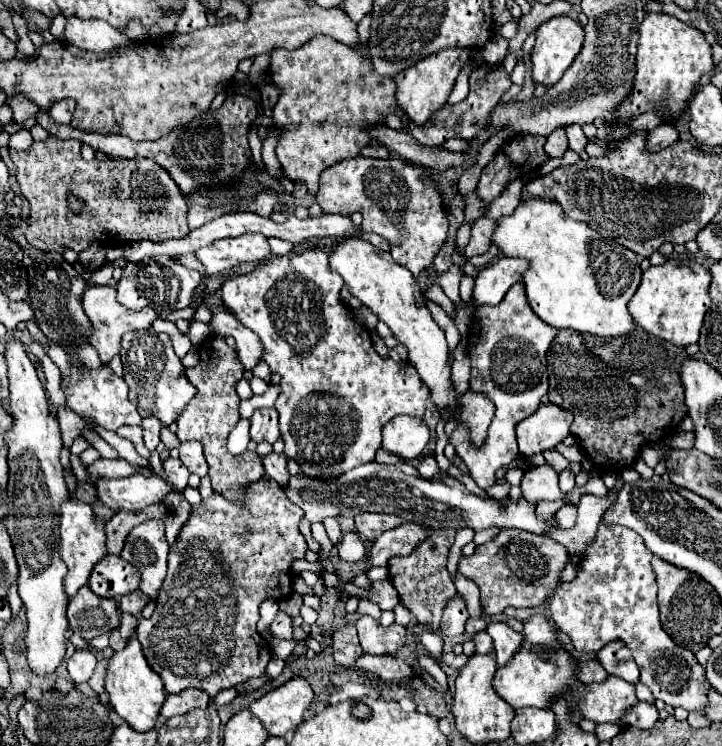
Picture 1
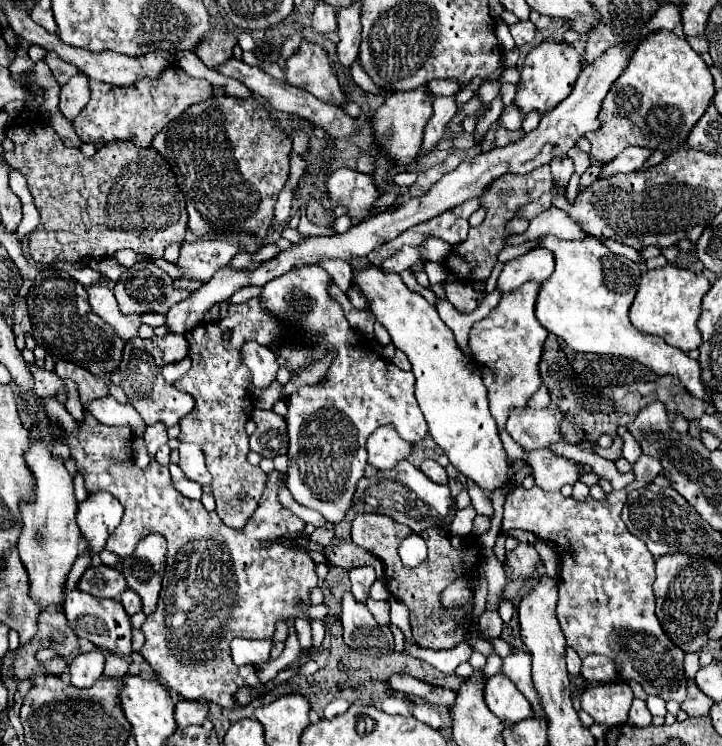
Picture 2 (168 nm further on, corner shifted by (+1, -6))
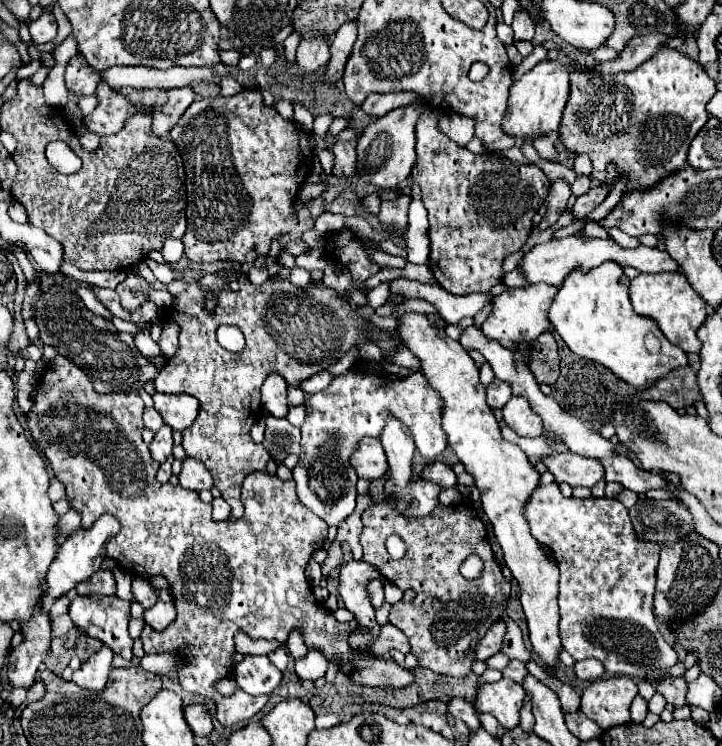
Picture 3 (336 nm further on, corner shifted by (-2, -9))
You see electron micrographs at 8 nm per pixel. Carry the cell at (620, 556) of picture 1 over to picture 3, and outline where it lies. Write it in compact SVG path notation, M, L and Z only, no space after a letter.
M556 483L538 487L528 505L526 519L530 529L542 545L550 547L554 559L560 569L560 639L562 647L574 657L574 661L582 661L594 657L602 661L608 673L612 675L628 675L634 679L644 679L656 683L666 677L666 669L678 663L676 651L662 637L654 611L652 611L652 595L656 585L656 565L658 565L658 545L656 543L640 543L634 537L632 521L628 517L628 509L614 499L608 497L590 497L590 499L574 499L564 497Z

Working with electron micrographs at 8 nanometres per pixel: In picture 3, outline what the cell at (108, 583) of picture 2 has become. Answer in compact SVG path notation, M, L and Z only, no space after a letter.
M98 571L94 577L82 581L76 591L82 595L116 595L116 581L112 571Z

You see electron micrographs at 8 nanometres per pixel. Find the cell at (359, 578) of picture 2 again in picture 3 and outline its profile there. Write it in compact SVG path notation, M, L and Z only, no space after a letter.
M374 579L374 581L368 585L368 593L370 593L372 605L378 609L378 607L384 603L384 581L382 581L382 579Z

